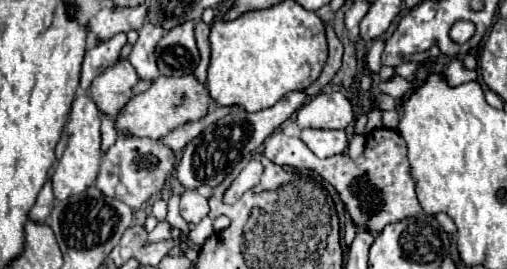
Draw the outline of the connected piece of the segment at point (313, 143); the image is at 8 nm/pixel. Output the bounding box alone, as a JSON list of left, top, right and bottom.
[299,128,349,158]

